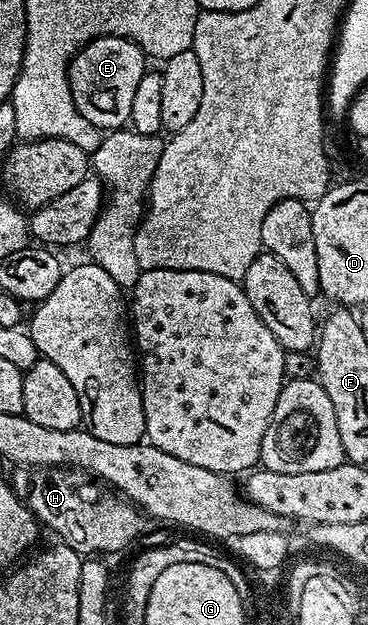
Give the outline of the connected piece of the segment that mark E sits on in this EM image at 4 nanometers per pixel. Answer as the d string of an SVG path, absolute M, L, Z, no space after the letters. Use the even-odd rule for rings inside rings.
M97 36L76 52L67 68L69 90L73 94L75 108L85 119L88 125L103 128L102 130L119 130L130 121L133 110L133 93L137 90L137 82L141 82L145 71L145 53L138 44L120 36Z

